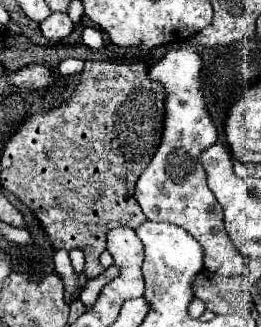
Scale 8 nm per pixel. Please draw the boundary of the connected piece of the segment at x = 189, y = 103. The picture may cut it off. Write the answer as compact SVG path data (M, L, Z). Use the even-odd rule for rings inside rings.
M191 40L179 42L179 48L169 50L159 64L149 72L153 80L159 80L167 90L167 114L165 130L159 150L137 180L135 198L145 212L147 220L171 222L185 228L199 240L205 254L205 268L223 276L237 276L243 272L245 262L235 244L223 228L223 210L207 186L207 174L199 156L203 150L217 142L217 128L209 116L205 94L201 88L203 58Z

